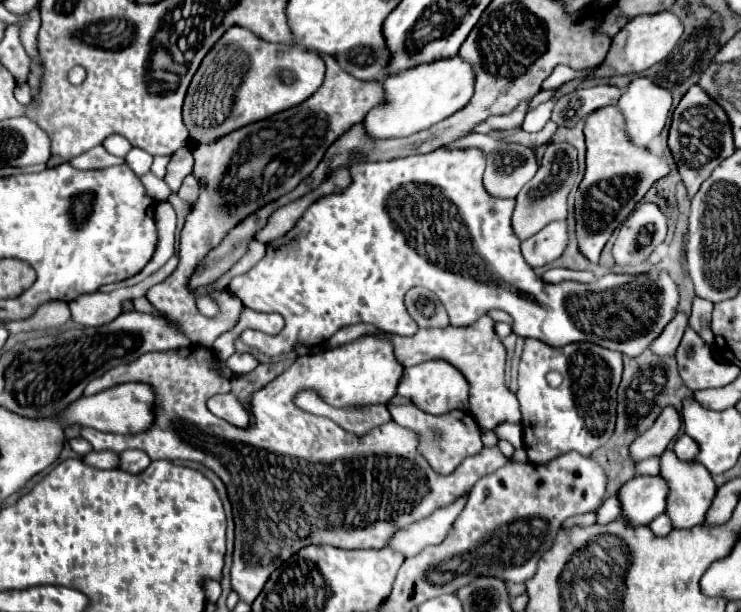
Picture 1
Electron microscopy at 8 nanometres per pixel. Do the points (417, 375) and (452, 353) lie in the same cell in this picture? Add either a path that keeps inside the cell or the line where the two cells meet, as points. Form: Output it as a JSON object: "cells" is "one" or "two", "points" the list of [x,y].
{"cells":"two","points":[[405,368],[417,366],[430,360],[445,360],[448,364],[452,364],[468,381],[469,411]]}

